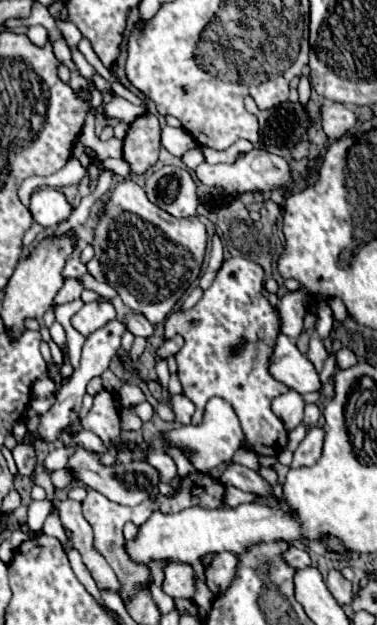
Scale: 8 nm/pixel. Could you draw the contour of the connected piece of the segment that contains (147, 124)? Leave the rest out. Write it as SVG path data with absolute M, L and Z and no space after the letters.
M147 112L131 122L123 140L123 158L131 164L133 174L145 174L159 158L159 120Z

